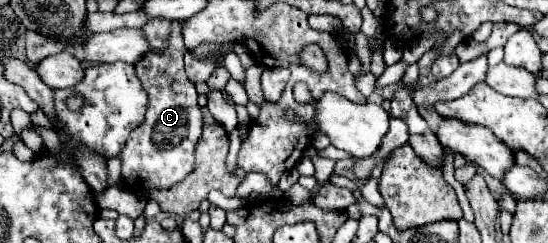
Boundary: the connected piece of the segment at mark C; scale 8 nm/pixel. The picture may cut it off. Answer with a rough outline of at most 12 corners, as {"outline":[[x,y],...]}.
{"outline":[[173,22],[167,52],[135,64],[145,120],[119,152],[149,196],[195,170],[203,132]]}

